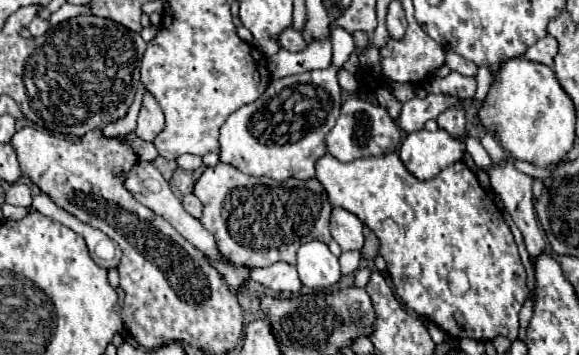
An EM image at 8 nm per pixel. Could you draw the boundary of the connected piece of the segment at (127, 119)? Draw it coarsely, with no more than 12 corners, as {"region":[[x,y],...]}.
{"region":[[145,89],[137,91],[127,115],[101,130],[117,137],[135,131]]}

